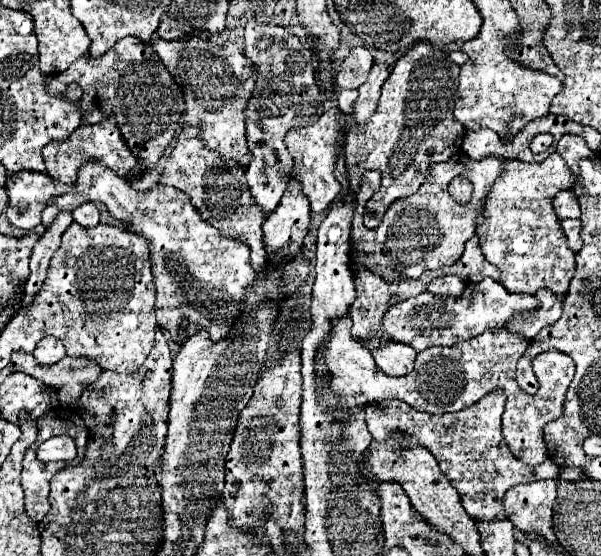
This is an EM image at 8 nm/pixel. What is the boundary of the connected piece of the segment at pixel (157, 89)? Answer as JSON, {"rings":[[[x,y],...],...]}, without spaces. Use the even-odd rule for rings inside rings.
{"rings":[[[127,36],[101,58],[83,56],[65,72],[49,78],[49,92],[63,94],[63,88],[69,82],[79,82],[83,94],[95,94],[95,112],[99,112],[103,118],[115,118],[123,140],[137,156],[137,166],[133,168],[135,172],[143,174],[157,164],[157,160],[163,156],[163,150],[169,146],[177,124],[181,122],[185,104],[177,84],[147,42]]]}

